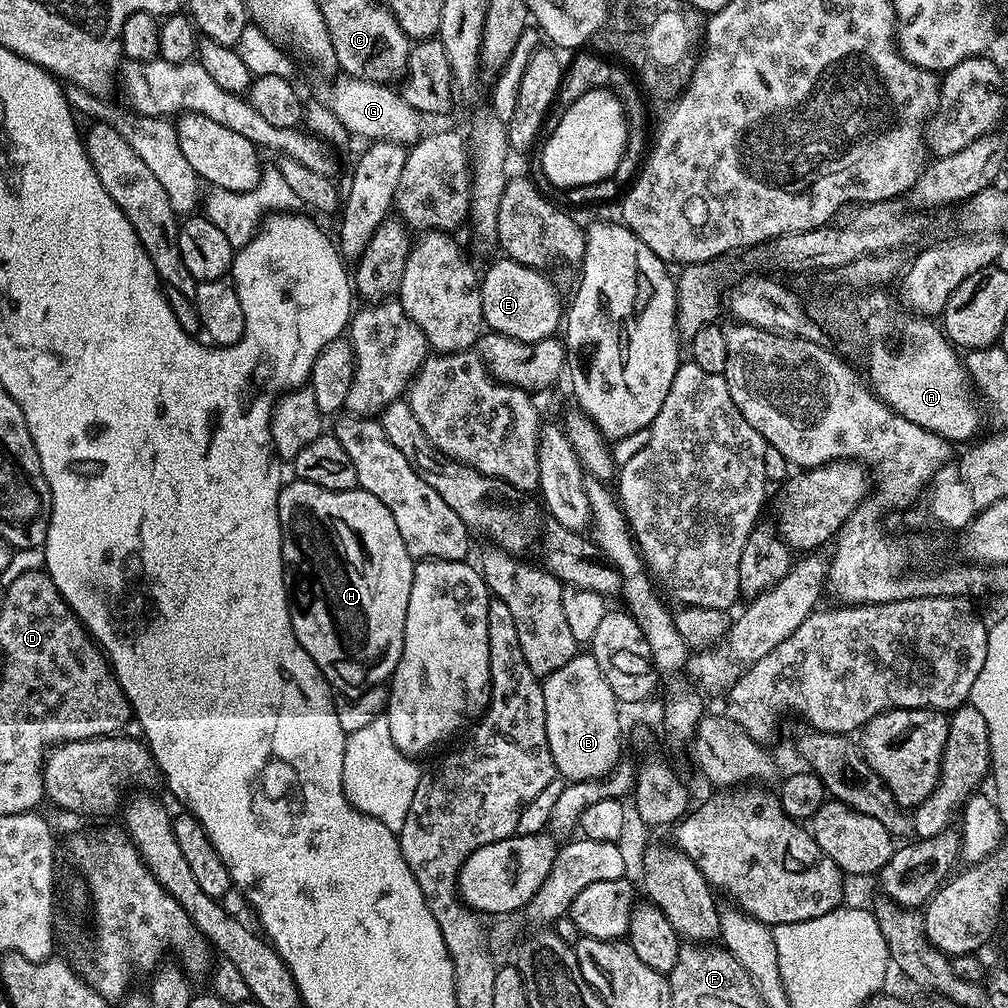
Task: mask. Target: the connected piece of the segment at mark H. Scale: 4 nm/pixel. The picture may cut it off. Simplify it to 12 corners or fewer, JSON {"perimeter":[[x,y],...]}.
{"perimeter":[[289,480],[294,634],[337,693],[391,681],[414,558],[374,494]]}

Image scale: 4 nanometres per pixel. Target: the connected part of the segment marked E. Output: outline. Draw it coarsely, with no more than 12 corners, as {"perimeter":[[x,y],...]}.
{"perimeter":[[499,258],[482,272],[484,324],[522,342],[557,335],[544,272]]}

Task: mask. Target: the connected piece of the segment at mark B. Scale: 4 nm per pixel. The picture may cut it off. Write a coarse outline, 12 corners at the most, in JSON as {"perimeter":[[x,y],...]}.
{"perimeter":[[591,654],[543,677],[546,742],[565,781],[620,756],[620,711]]}

